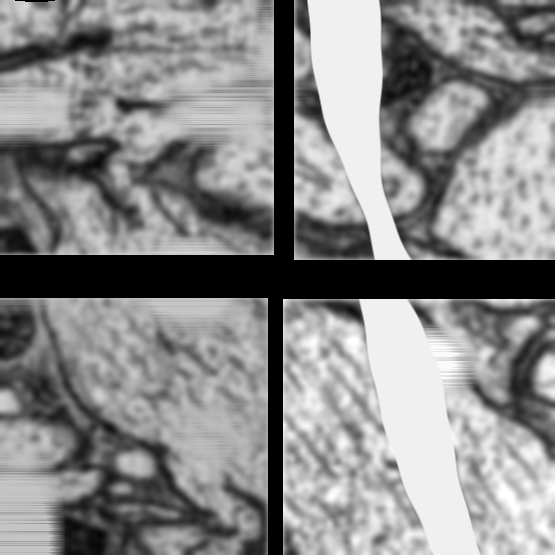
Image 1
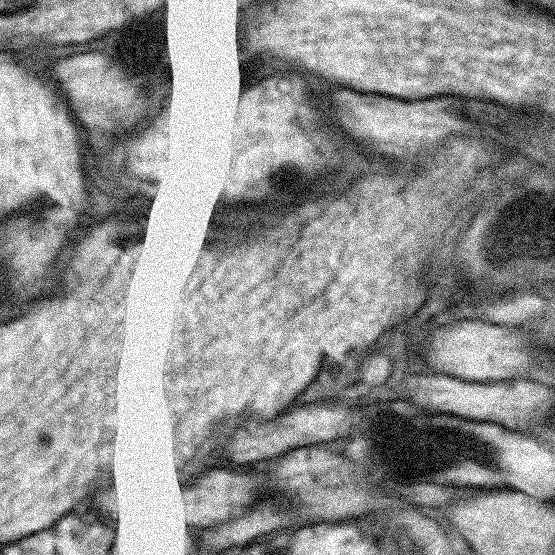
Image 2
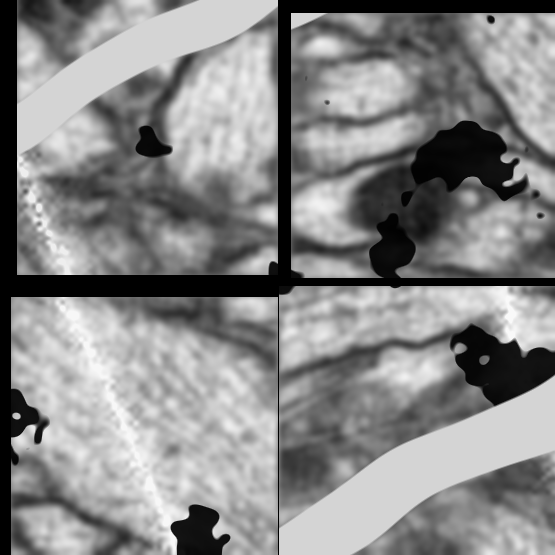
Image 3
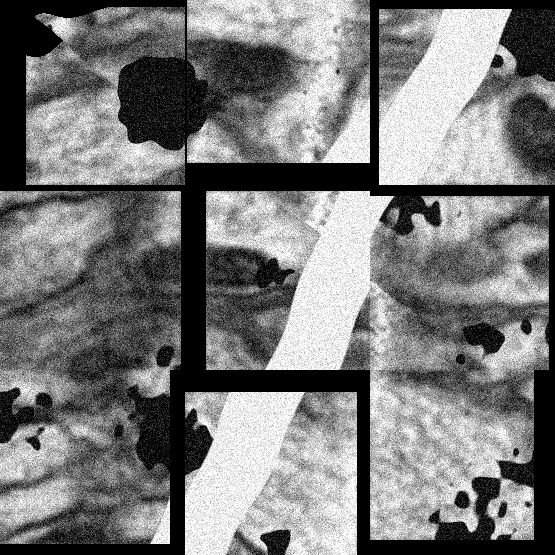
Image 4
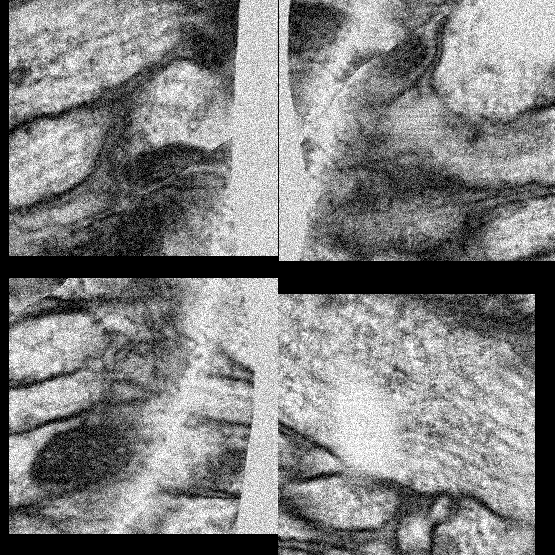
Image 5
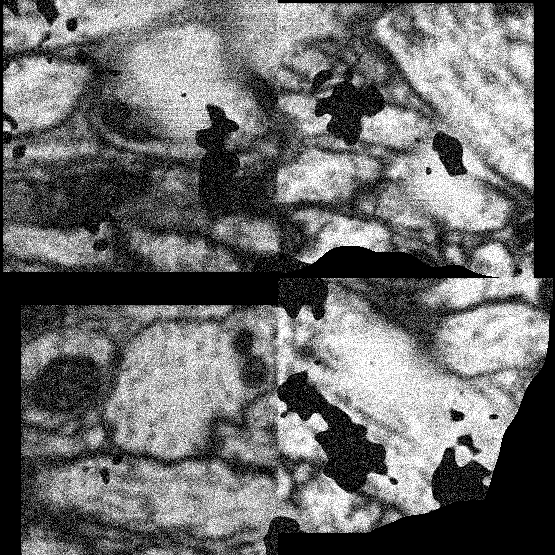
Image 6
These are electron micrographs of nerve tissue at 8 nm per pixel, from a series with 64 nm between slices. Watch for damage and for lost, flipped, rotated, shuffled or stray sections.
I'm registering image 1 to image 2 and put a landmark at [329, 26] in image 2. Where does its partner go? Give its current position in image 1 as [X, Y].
[205, 39]

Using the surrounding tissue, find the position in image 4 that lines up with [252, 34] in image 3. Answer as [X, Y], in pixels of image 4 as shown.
[481, 107]

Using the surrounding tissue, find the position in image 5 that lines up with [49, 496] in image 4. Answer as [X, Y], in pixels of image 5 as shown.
[83, 388]

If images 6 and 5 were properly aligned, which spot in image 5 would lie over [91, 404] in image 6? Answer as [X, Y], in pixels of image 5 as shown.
[420, 72]

